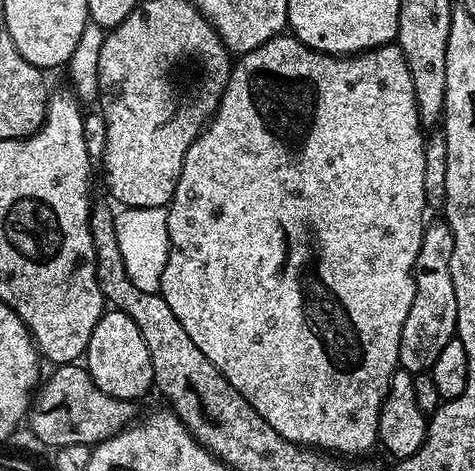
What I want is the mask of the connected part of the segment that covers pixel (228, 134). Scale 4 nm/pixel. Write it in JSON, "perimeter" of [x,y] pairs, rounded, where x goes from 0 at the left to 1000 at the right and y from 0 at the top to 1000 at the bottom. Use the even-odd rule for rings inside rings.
{"perimeter":[[[592,74],[552,91],[552,100],[535,100],[535,108],[503,115],[501,127],[491,136],[488,155],[480,161],[480,174],[463,204],[463,225],[455,229],[453,244],[432,265],[429,276],[400,304],[392,321],[392,338],[383,346],[383,363],[375,380],[375,397],[366,406],[362,425],[354,429],[354,548],[349,567],[341,575],[335,622],[345,628],[349,643],[358,643],[358,660],[383,686],[392,711],[408,720],[417,745],[467,788],[467,796],[594,924],[594,932],[615,936],[621,945],[646,945],[653,953],[688,958],[701,966],[775,966],[783,951],[794,951],[800,917],[796,915],[796,890],[800,866],[817,837],[817,824],[825,800],[842,771],[842,722],[846,720],[846,686],[855,686],[855,669],[863,669],[863,643],[872,643],[872,618],[876,616],[876,592],[872,573],[880,550],[880,524],[888,524],[888,499],[897,484],[893,452],[897,454],[895,423],[891,406],[891,382],[895,378],[897,329],[893,327],[897,282],[884,261],[880,227],[872,210],[872,168],[863,168],[863,142],[855,142],[855,117],[842,106],[842,98],[798,96],[792,104],[771,104],[764,113],[745,113],[731,121],[699,121],[691,113],[672,113],[665,104],[644,100],[627,81],[613,74]]]}

